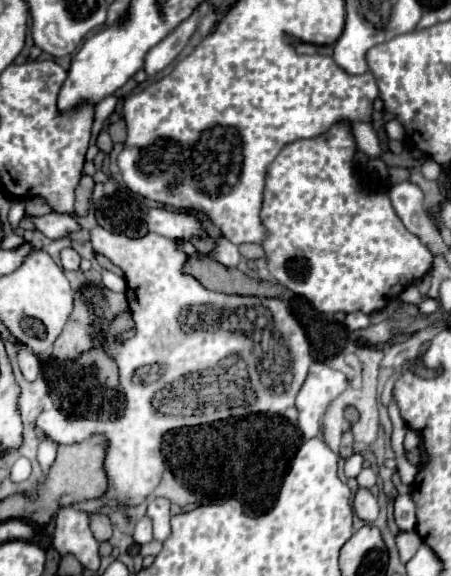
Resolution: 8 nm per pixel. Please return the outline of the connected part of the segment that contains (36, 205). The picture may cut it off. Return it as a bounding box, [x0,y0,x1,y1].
[24,198,50,216]

